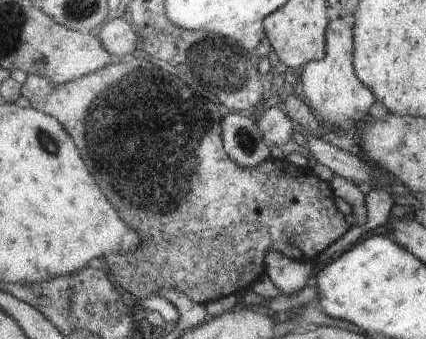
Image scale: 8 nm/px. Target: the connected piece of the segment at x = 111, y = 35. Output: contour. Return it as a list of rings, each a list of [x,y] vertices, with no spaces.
[[[117,18],[107,21],[96,34],[101,38],[105,49],[117,59],[127,57],[127,53],[133,53],[137,49],[137,32],[132,23],[126,19]]]

